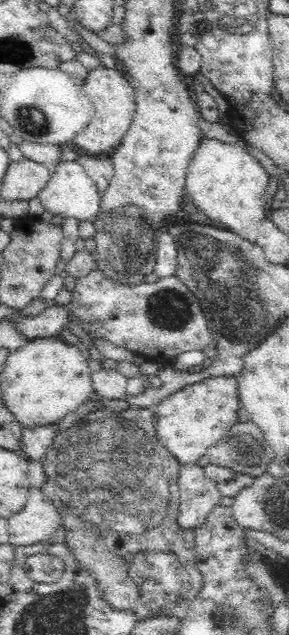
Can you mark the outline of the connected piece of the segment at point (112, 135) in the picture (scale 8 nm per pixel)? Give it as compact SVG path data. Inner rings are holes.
M101 65L89 70L82 90L89 96L95 111L91 121L74 135L71 146L86 155L97 157L109 155L111 149L119 145L125 131L132 123L137 107L136 90L122 70L114 70Z

